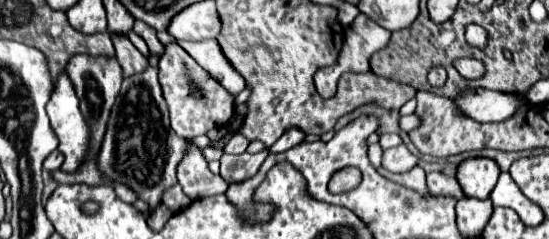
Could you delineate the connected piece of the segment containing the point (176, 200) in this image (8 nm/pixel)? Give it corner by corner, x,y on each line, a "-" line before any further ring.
172,185
172,187
164,193
162,203
164,203
164,205
168,205
168,207
170,207
170,211
178,213
178,211
182,211
184,207
188,207
192,201
182,193
180,185

